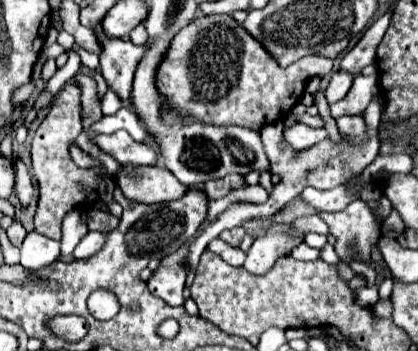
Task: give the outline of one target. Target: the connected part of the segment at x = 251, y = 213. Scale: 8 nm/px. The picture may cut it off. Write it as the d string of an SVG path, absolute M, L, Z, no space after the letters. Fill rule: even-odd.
M377 97L369 103L369 107L365 109L365 121L367 121L367 127L369 127L369 141L361 147L351 147L347 145L347 141L343 139L341 145L335 145L331 143L329 139L313 145L311 149L307 151L301 151L301 153L295 153L293 149L287 149L287 151L279 151L279 143L281 143L281 125L267 125L265 131L261 131L261 139L263 139L263 145L265 145L265 153L269 157L270 172L277 174L281 177L281 181L277 185L273 185L271 193L269 193L269 199L265 203L231 203L223 213L219 213L213 221L207 223L207 227L201 231L201 235L189 245L189 263L187 263L187 271L193 271L197 269L199 265L199 257L201 253L205 251L207 243L217 239L221 231L225 229L233 229L233 227L239 227L243 225L247 219L255 219L255 217L267 217L267 215L273 215L277 213L285 203L289 203L291 199L295 199L305 187L315 187L315 189L333 189L337 185L343 183L343 179L349 179L351 175L363 171L379 153L379 139L377 139L377 127L379 121L381 121L381 107L377 103Z

